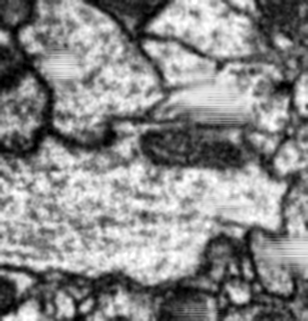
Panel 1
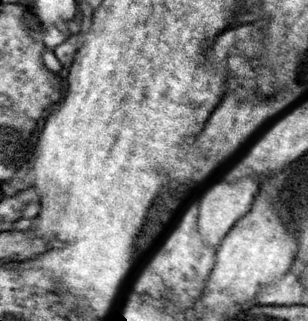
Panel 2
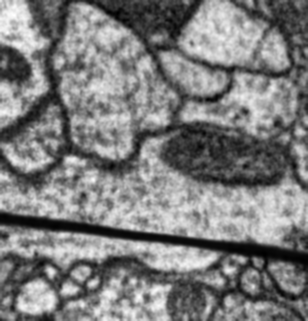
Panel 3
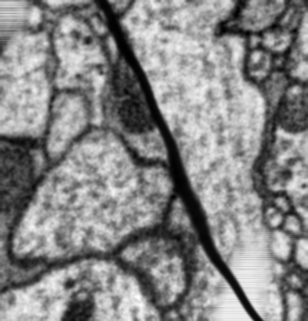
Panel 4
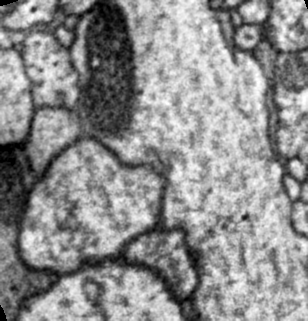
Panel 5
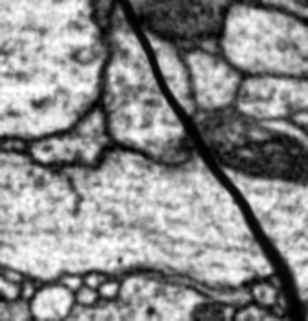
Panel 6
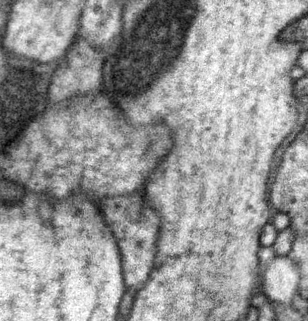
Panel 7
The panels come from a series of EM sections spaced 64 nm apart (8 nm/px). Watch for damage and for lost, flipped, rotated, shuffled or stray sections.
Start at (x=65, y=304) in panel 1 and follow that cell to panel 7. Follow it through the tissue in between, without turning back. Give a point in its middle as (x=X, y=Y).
(x=284, y=242)

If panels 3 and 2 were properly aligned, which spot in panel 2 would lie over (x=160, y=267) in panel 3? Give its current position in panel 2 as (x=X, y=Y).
(x=47, y=134)

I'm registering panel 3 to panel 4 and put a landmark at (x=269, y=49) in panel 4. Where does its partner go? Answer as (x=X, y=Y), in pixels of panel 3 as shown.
(x=250, y=276)

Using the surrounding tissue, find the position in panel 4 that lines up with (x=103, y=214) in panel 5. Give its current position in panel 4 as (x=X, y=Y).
(x=107, y=197)

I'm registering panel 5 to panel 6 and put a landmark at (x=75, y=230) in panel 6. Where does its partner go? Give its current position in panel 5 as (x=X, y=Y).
(x=249, y=222)

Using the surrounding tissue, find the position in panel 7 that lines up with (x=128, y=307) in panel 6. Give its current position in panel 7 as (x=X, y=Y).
(x=302, y=204)

